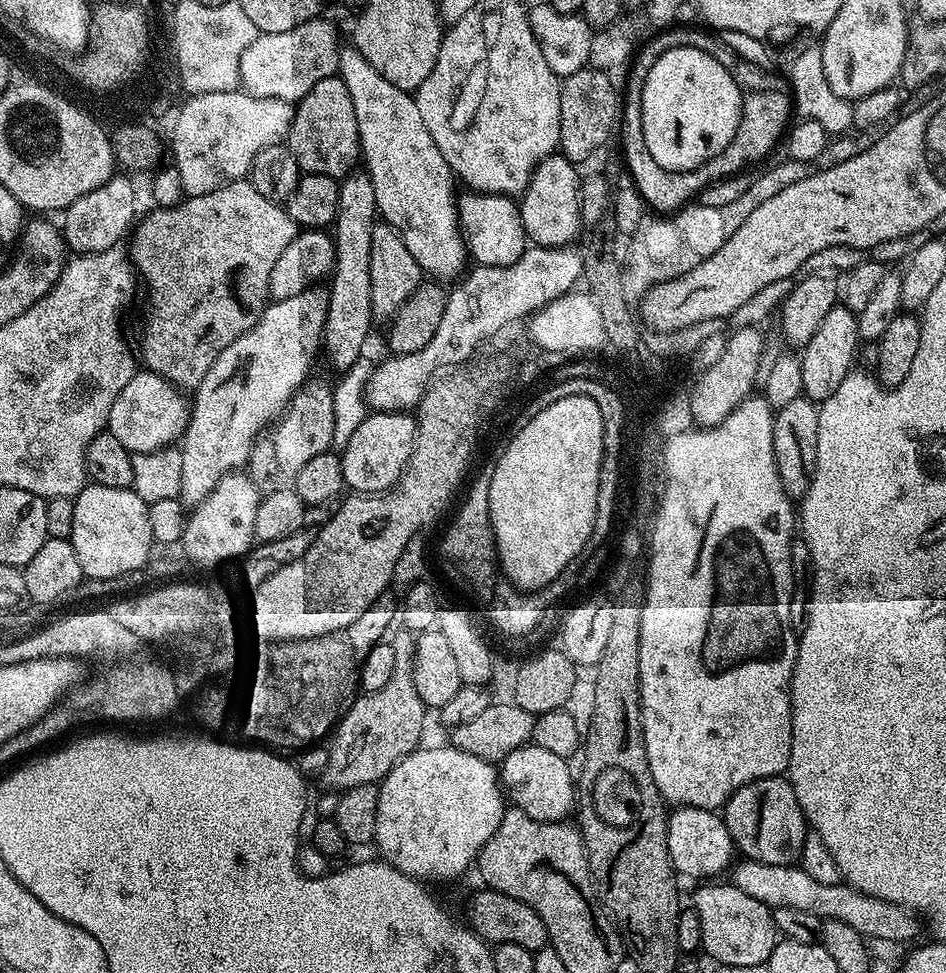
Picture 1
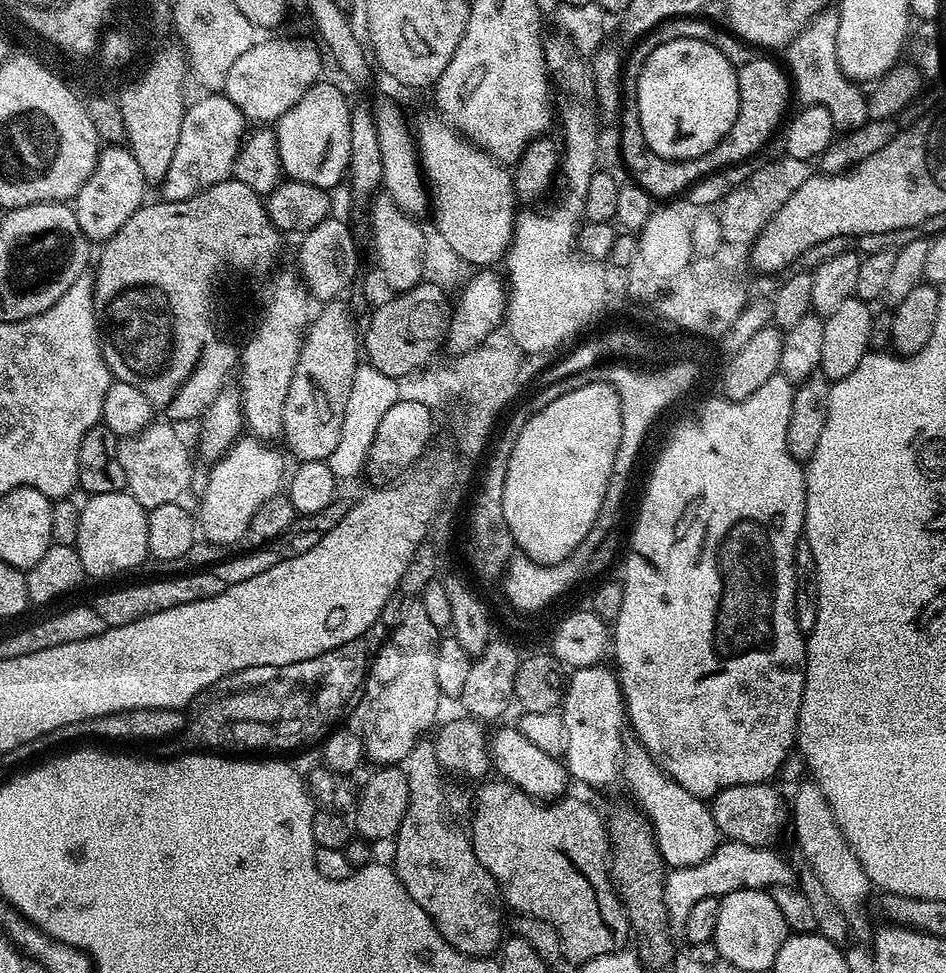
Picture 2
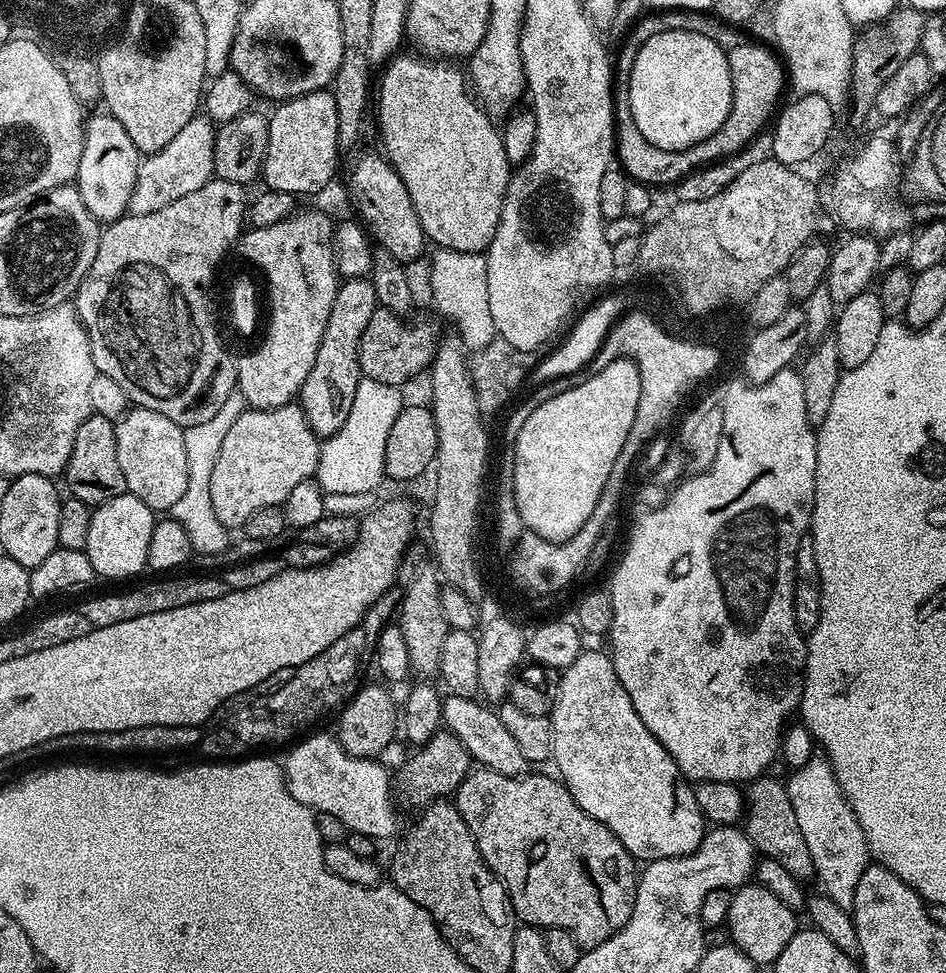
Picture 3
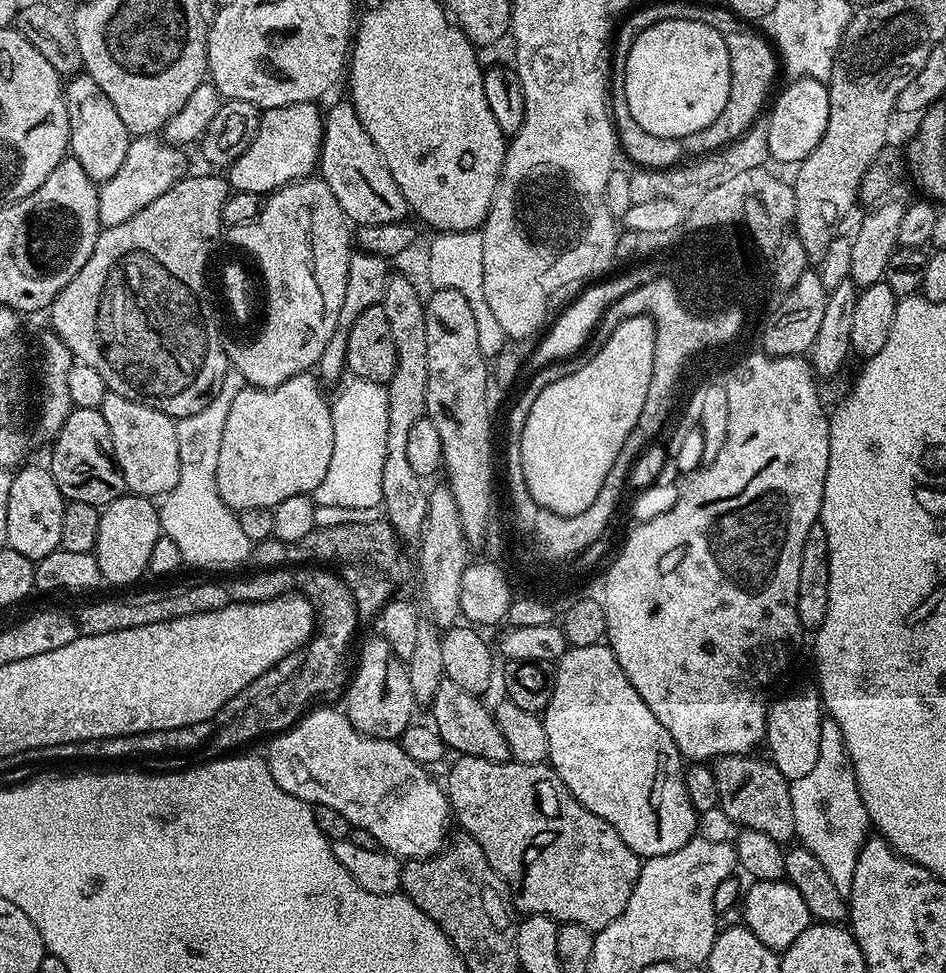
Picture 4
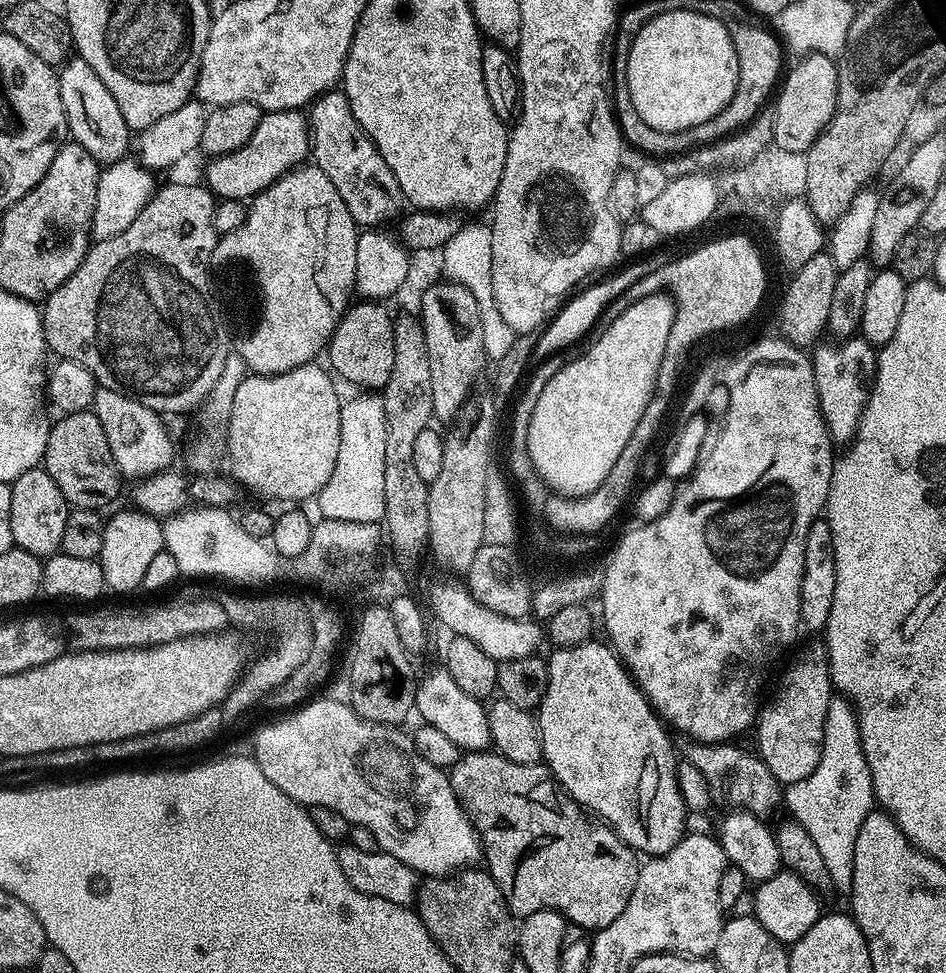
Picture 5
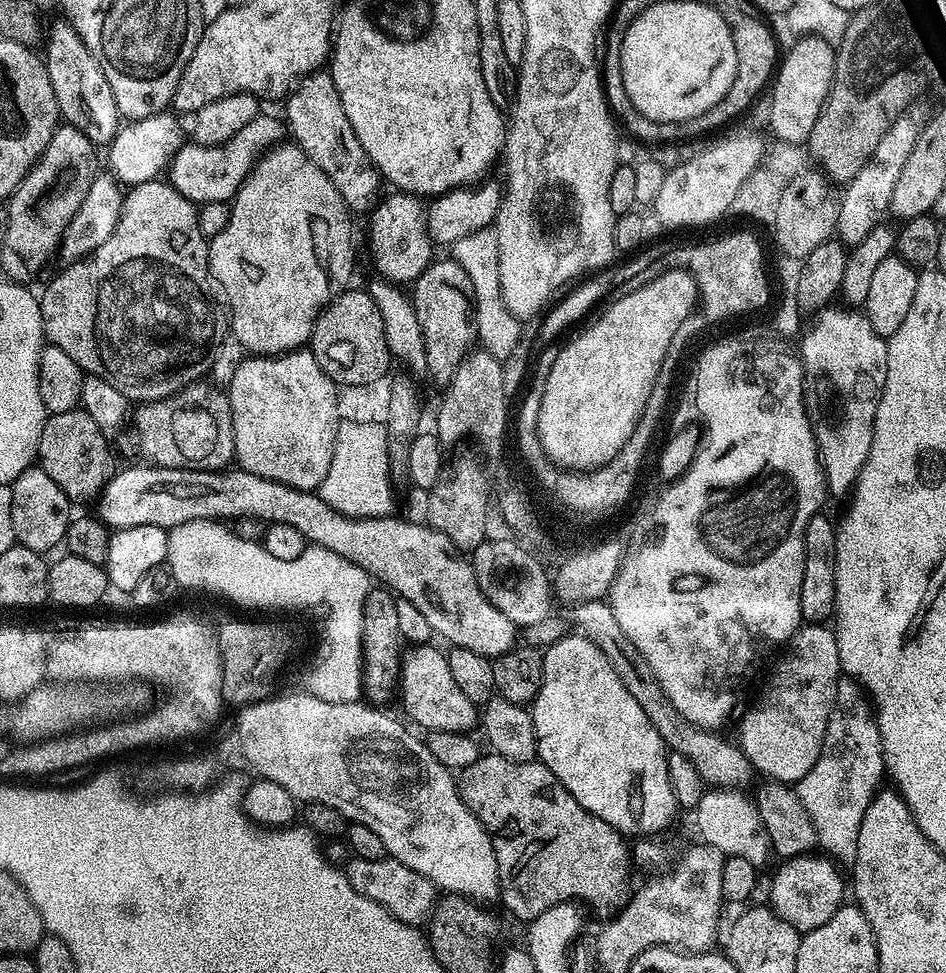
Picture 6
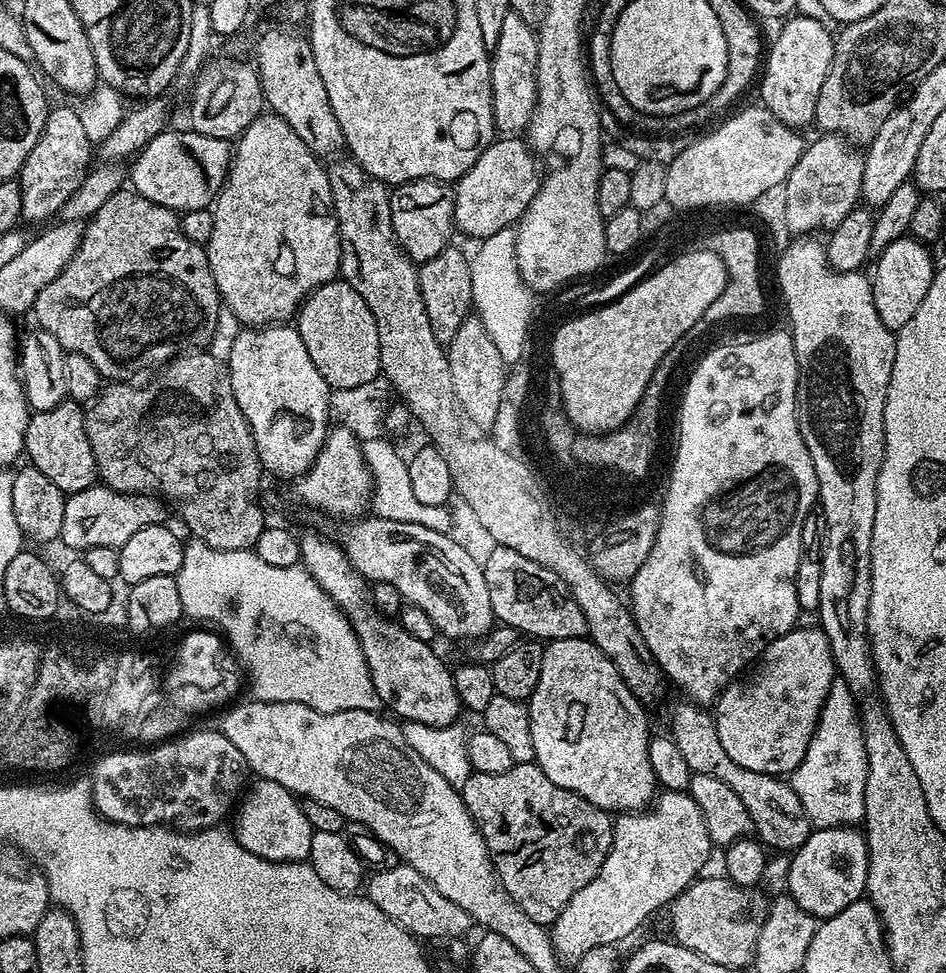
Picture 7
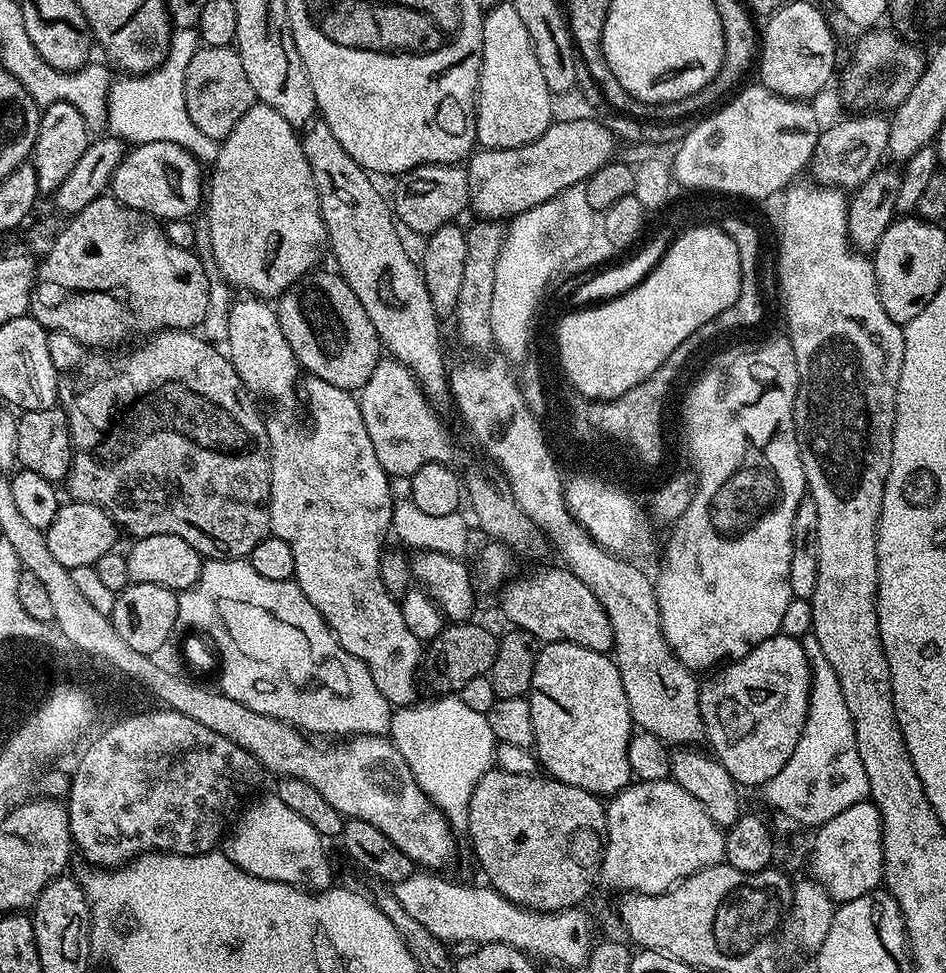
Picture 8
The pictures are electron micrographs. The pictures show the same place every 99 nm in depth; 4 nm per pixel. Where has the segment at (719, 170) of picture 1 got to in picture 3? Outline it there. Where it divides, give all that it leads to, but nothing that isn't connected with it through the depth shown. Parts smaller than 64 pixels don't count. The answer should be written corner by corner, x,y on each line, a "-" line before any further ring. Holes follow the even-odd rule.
663,10
645,14
633,23
631,30
619,45
620,53
614,56
614,83
612,85
612,106
614,109
614,156
619,167
624,169
629,181
645,186
657,186
656,184
668,184
675,186
681,180
686,179
692,172
698,172
710,164
717,164
720,160
728,160
738,155
761,132
757,128
723,128
718,126
710,138
702,138
689,148
682,150
662,150
662,146
654,146
654,142
646,142
640,131
634,126
634,114
630,114
630,102
628,101
628,75
634,66
634,58
638,50
654,34
662,34
666,30
676,30
676,16
667,16

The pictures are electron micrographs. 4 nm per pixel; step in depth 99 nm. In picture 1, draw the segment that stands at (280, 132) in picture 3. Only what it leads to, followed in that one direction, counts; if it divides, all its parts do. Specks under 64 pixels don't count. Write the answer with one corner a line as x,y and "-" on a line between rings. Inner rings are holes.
338,75
327,76
318,82
295,105
296,113
286,137
286,146
294,154
301,173
326,174
343,178
353,171
361,159
358,121
354,114
346,82

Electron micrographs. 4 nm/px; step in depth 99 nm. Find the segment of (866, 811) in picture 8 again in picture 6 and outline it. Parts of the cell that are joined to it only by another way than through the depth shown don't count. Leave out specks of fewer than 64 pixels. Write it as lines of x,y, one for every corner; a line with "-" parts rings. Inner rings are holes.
805,854
794,856
783,861
784,864
771,877
773,880
773,896
771,909
786,922
794,926
801,934
810,930
818,930
818,926
826,926
830,918
845,903
846,876
840,873
841,865
827,855

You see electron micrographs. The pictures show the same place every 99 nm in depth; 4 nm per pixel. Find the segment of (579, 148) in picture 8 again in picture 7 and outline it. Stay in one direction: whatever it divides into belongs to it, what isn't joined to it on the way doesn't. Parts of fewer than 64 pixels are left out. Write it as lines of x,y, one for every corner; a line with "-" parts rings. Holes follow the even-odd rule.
496,138
492,145
466,170
466,174
455,181
454,184
454,225
457,233
465,232
468,236
473,236
476,242
490,238
490,234
498,234
498,230
512,228
520,219
520,215
527,210
534,194
540,188
542,171
536,165
537,153
528,147
527,143
520,138

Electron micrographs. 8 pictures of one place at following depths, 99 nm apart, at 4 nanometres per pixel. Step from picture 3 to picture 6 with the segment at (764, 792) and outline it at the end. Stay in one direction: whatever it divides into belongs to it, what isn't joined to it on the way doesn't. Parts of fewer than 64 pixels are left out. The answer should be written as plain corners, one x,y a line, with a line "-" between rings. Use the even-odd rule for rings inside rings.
604,598
582,600
578,604
571,605
570,612
572,612
573,622
576,623
575,631
590,642
594,642
594,646
598,646
602,654
606,654
610,666
614,666
614,674
618,674
619,680
622,681
622,686
630,690
631,696
638,701
638,706
642,706
646,718
650,718
650,726
658,730
665,749
686,754
686,758
694,762
694,770
698,770
705,785
733,790
744,786
740,784
747,782
748,775
753,775
754,769
739,743
732,741
731,744
726,737
719,736
721,734
719,731
700,728
694,722
686,722
686,718
678,714
674,702
666,698
666,690
662,690
662,682
654,678
654,670
650,670
650,662
646,662
642,654
638,654
638,646
634,646
634,642
626,638
622,626
618,626
618,618
614,616
611,603

